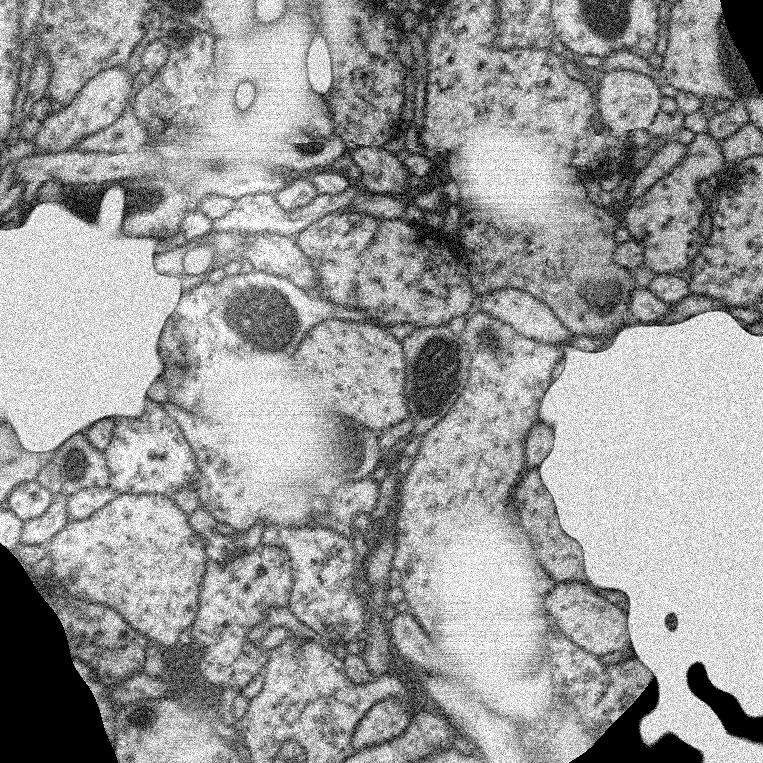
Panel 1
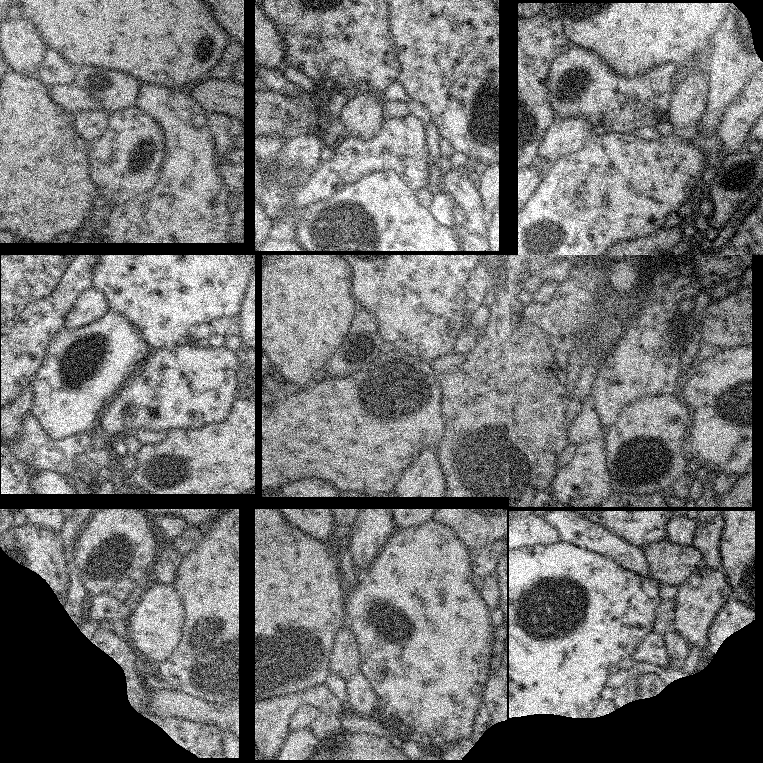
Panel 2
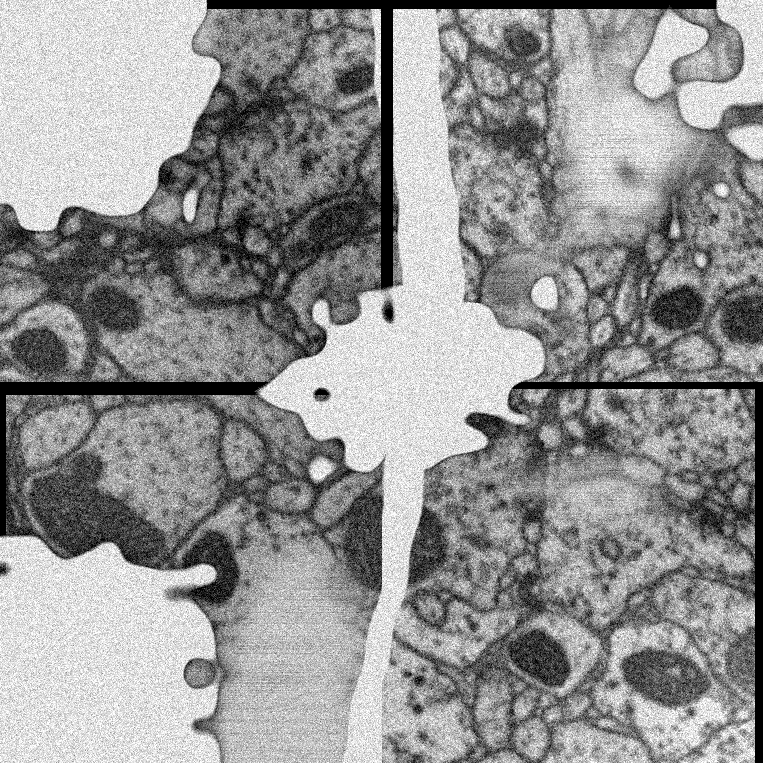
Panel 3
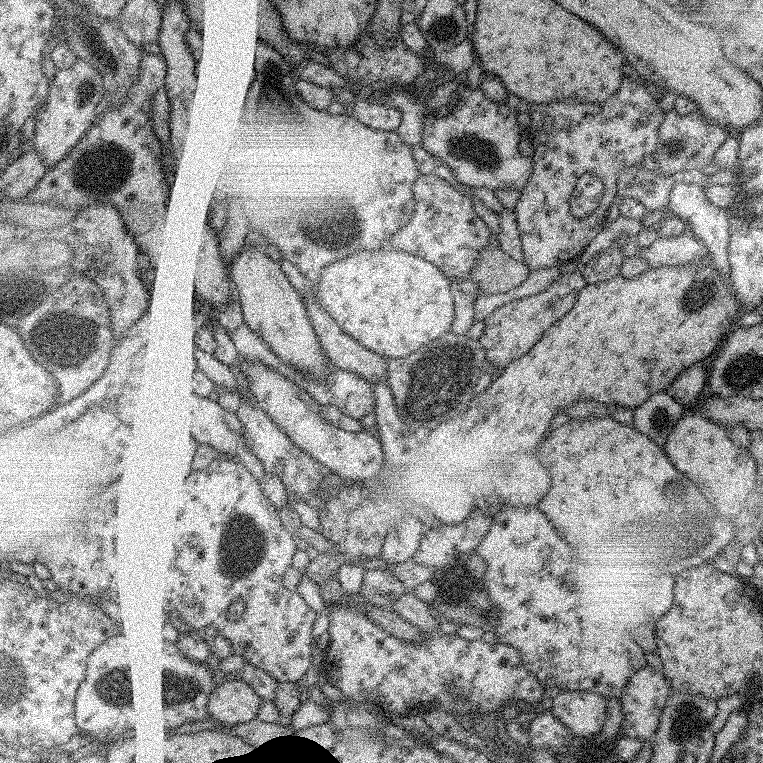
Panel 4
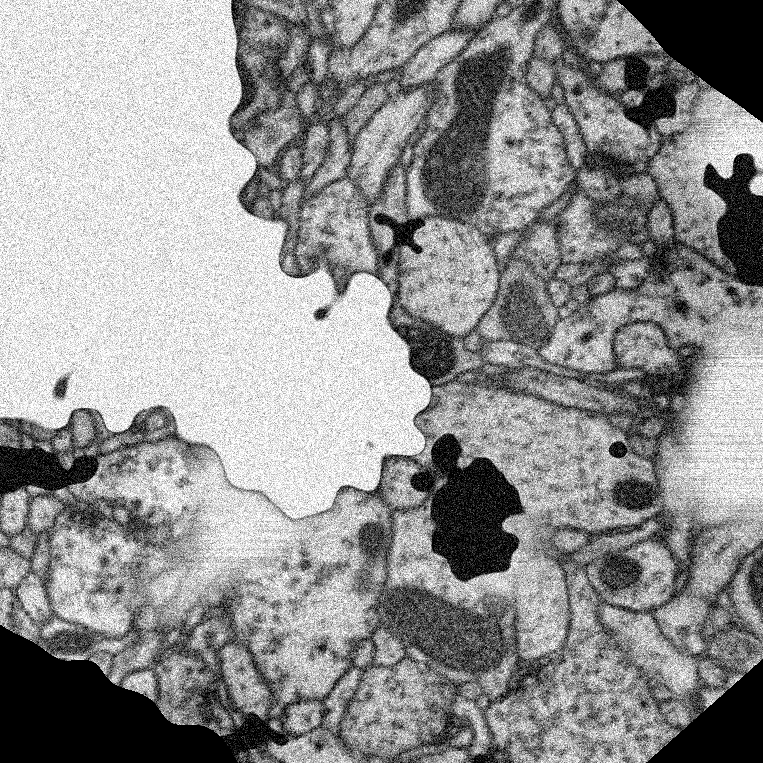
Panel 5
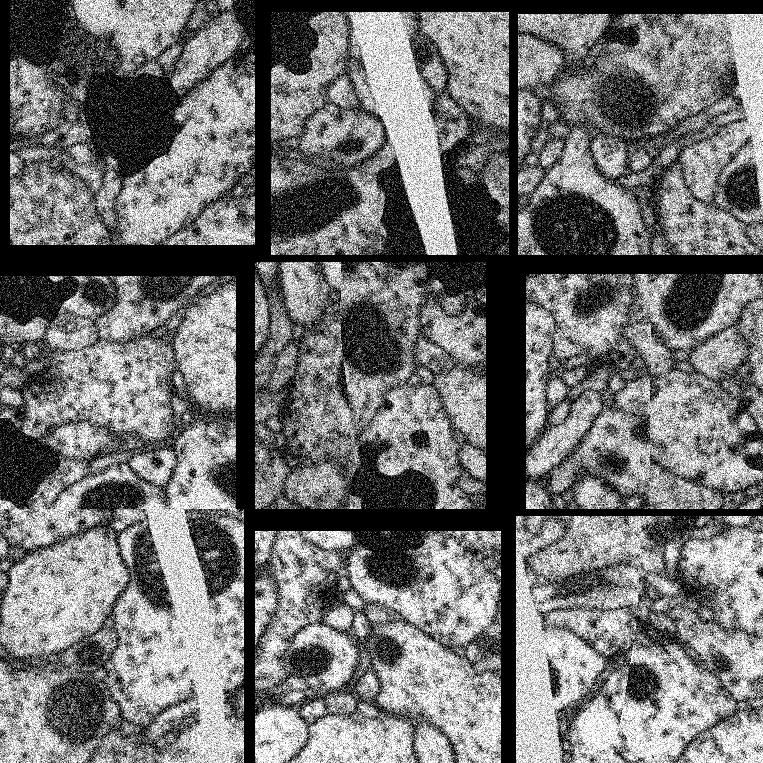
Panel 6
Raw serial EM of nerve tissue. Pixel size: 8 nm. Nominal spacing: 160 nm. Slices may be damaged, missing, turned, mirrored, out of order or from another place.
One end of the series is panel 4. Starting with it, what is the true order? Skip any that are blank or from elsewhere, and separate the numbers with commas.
4, 5, 1, 3, 2, 6

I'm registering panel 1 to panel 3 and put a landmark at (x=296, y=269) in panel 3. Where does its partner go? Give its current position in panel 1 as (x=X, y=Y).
(x=359, y=439)

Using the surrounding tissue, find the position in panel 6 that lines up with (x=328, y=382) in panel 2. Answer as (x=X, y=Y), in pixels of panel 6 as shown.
(x=24, y=662)

